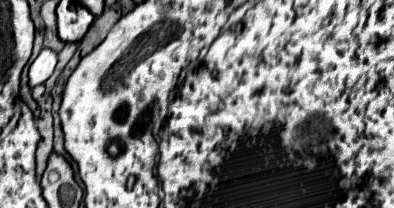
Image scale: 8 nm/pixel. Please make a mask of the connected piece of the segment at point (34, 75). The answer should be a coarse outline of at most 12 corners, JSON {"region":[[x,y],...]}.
{"region":[[43,48],[29,68],[31,88],[53,74],[57,54]]}

